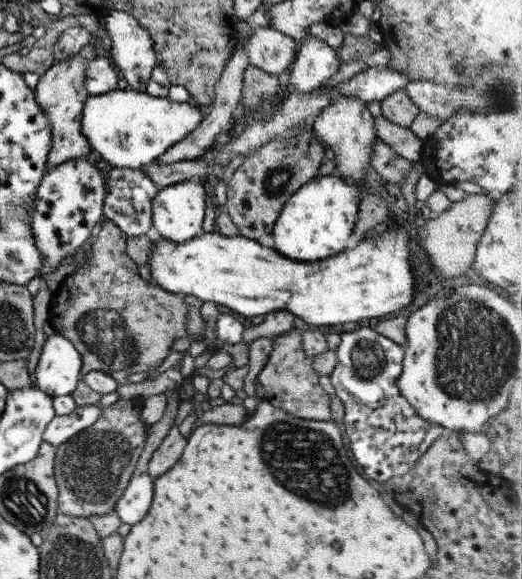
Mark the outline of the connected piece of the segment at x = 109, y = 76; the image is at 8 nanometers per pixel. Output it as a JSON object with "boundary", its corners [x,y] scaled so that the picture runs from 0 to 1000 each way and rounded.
{"boundary":[[[197,97],[170,105],[163,128],[167,128],[167,159],[178,166],[228,155],[230,130],[216,109]]]}

